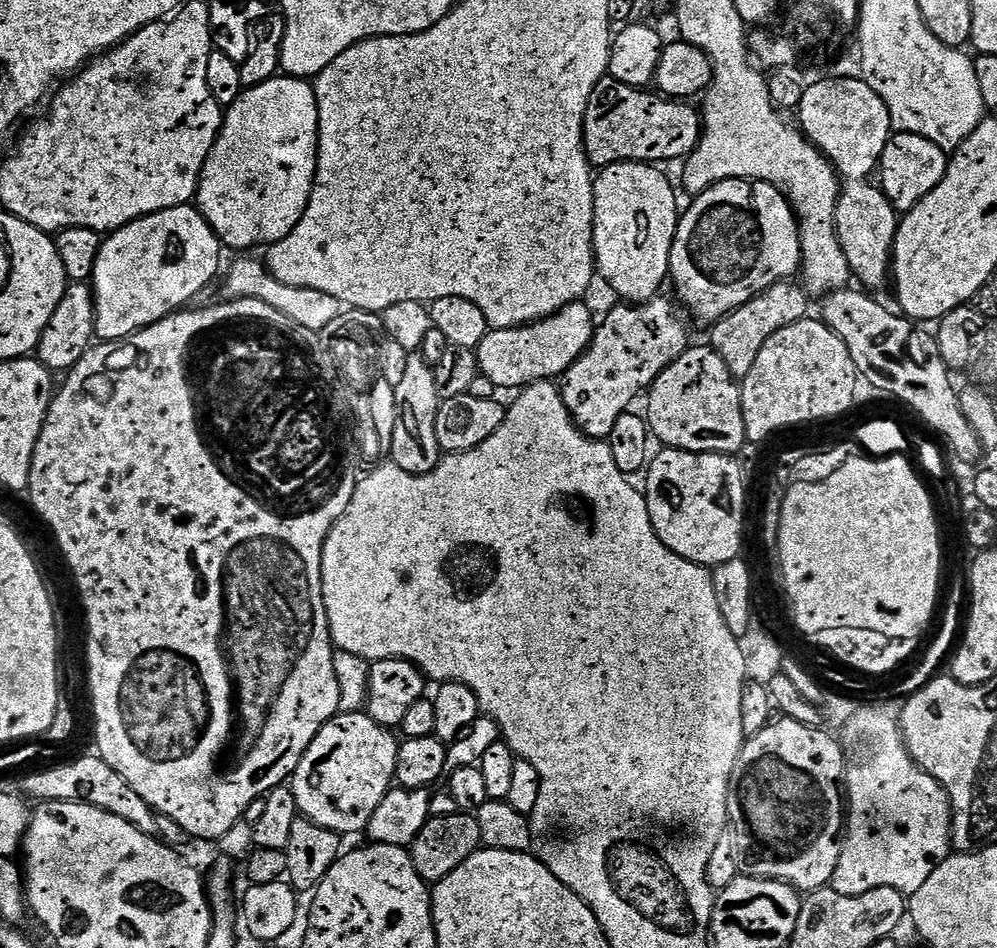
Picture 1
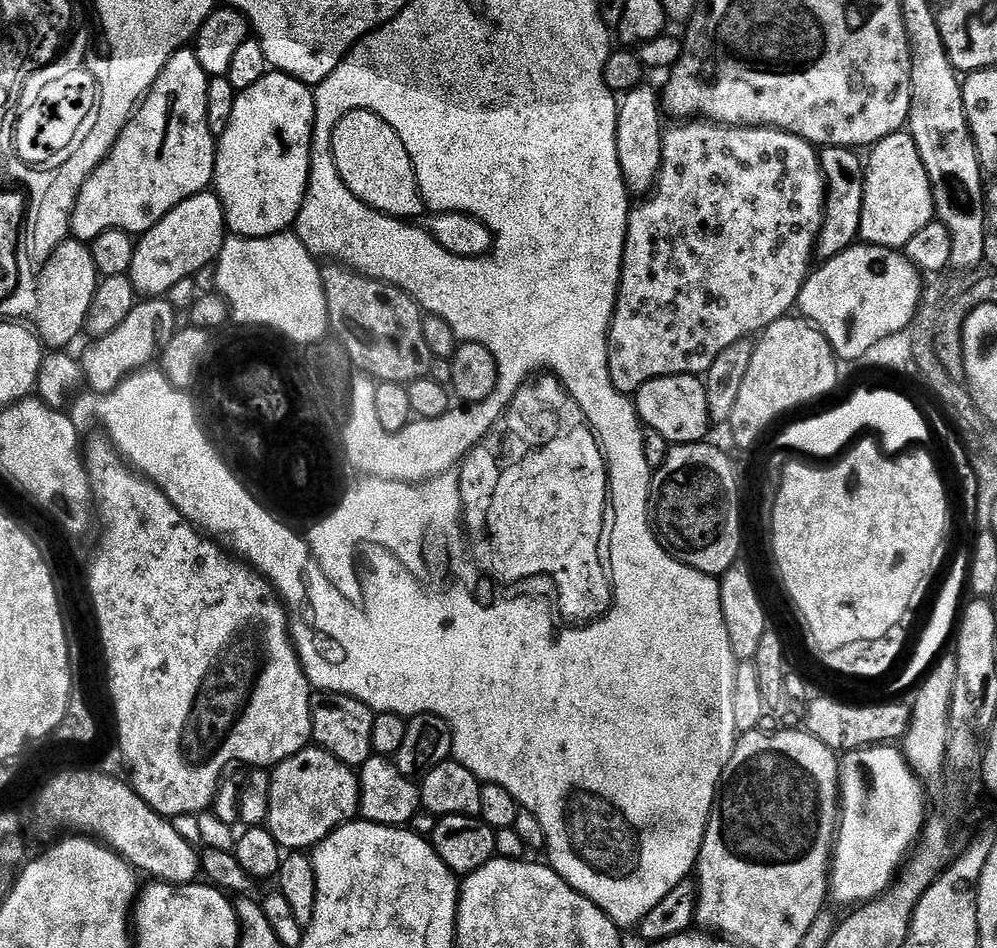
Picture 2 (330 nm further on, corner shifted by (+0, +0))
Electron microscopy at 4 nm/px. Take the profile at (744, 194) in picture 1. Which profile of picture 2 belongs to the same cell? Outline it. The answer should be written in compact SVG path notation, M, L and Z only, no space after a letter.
M820 148L820 168L826 181L826 207L824 225L816 237L815 255L821 261L833 260L847 248L857 243L860 234L860 219L864 209L865 161L859 151L851 148Z

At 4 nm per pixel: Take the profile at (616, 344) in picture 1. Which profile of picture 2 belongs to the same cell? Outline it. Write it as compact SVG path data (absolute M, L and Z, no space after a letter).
M680 122L677 128L668 128L664 134L664 160L660 163L660 175L656 177L655 185L647 198L640 205L633 207L628 214L628 233L626 234L626 246L624 247L624 261L622 262L622 274L620 275L620 294L616 299L616 314L612 318L612 325L608 331L608 365L610 366L610 376L614 386L625 394L635 394L646 382L657 380L663 376L700 376L707 374L710 366L714 366L714 358L722 354L728 346L734 346L736 342L745 338L755 337L763 333L774 322L785 319L789 315L791 308L797 307L802 286L807 282L810 269L813 267L814 249L816 247L816 237L820 235L824 225L824 209L826 207L826 181L824 171L820 168L820 158L817 149L808 140L803 140L800 136L795 136L789 132L784 132L781 128L766 127L736 127L730 124L717 124L711 122Z

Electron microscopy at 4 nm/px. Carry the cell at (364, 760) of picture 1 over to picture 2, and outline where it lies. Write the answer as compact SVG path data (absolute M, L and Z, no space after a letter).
M319 746L303 748L296 756L271 769L270 806L266 827L284 850L312 850L335 828L349 823L360 810L360 781L357 773Z

